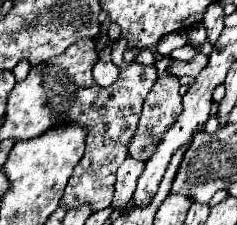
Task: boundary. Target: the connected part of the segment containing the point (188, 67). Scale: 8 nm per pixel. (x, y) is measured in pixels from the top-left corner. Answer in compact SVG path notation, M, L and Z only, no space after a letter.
M197 54L197 56L195 56L193 60L189 60L189 62L175 60L175 62L169 66L169 72L171 72L171 74L177 74L177 78L181 78L181 76L193 76L193 78L197 78L199 72L207 66L207 62L209 62L209 58L207 58L205 54Z

